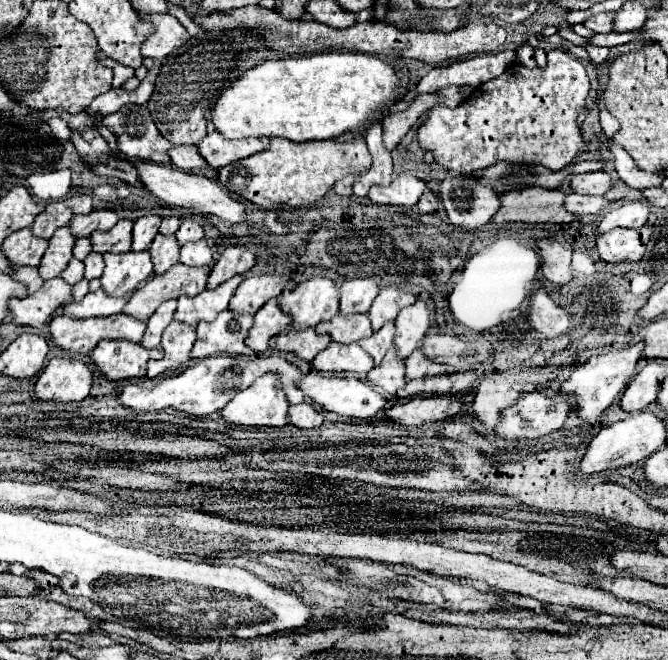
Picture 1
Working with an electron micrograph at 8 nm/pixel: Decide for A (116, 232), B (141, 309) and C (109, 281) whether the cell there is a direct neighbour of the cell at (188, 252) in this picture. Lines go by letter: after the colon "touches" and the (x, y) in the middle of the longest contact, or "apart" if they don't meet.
A: apart
B: touches (193, 266)
C: apart

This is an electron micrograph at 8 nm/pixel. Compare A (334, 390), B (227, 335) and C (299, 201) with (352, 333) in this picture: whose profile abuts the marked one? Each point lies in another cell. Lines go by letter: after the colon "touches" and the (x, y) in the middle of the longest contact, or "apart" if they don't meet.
A: apart
B: apart
C: apart

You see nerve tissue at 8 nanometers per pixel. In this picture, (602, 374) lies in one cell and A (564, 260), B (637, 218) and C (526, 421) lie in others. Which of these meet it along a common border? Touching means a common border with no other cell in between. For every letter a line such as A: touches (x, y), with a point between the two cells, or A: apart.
A: apart
B: apart
C: touches (570, 397)

